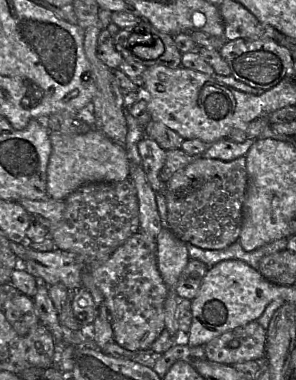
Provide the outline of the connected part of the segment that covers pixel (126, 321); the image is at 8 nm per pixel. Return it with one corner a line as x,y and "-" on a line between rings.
136,232
108,260
94,267
92,276
105,297
115,342
130,351
150,349
166,328
164,304
168,293
158,269
156,241

